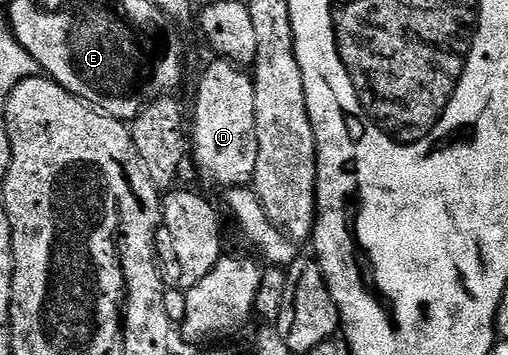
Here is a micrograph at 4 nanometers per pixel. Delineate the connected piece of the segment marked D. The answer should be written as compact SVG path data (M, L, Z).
M219 58L213 59L213 61L213 64L200 76L200 85L196 88L196 109L190 112L190 156L193 161L196 159L196 164L200 167L200 172L206 179L221 184L225 190L242 188L251 185L254 166L258 166L258 134L256 133L256 119L254 118L254 86L256 81L249 73L248 76L244 73L247 71L243 67L233 66L229 61Z

